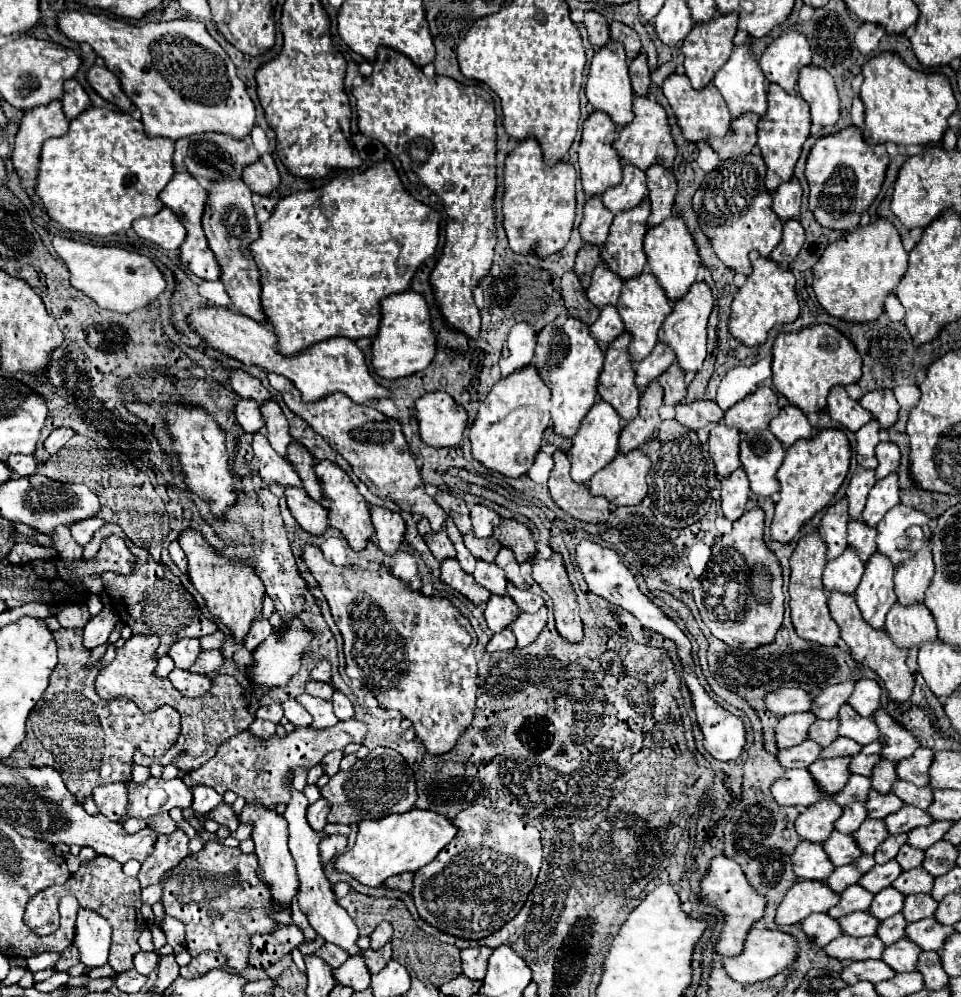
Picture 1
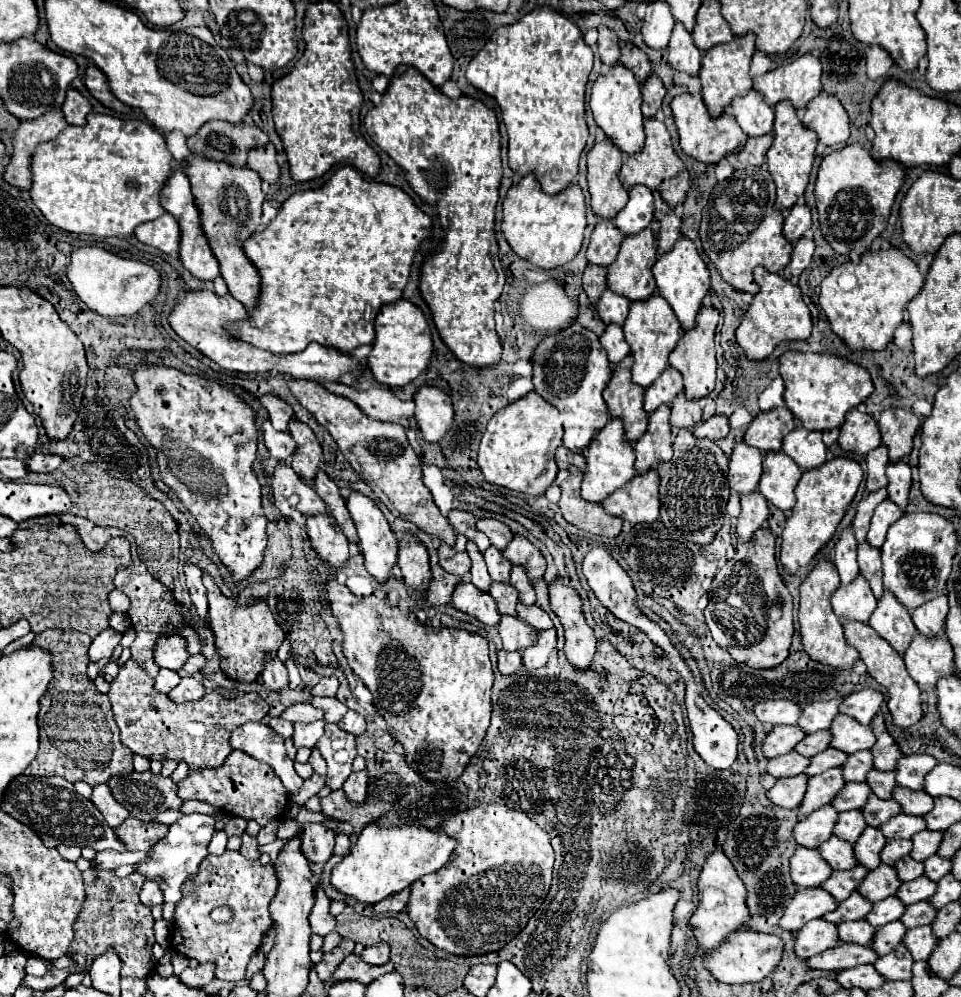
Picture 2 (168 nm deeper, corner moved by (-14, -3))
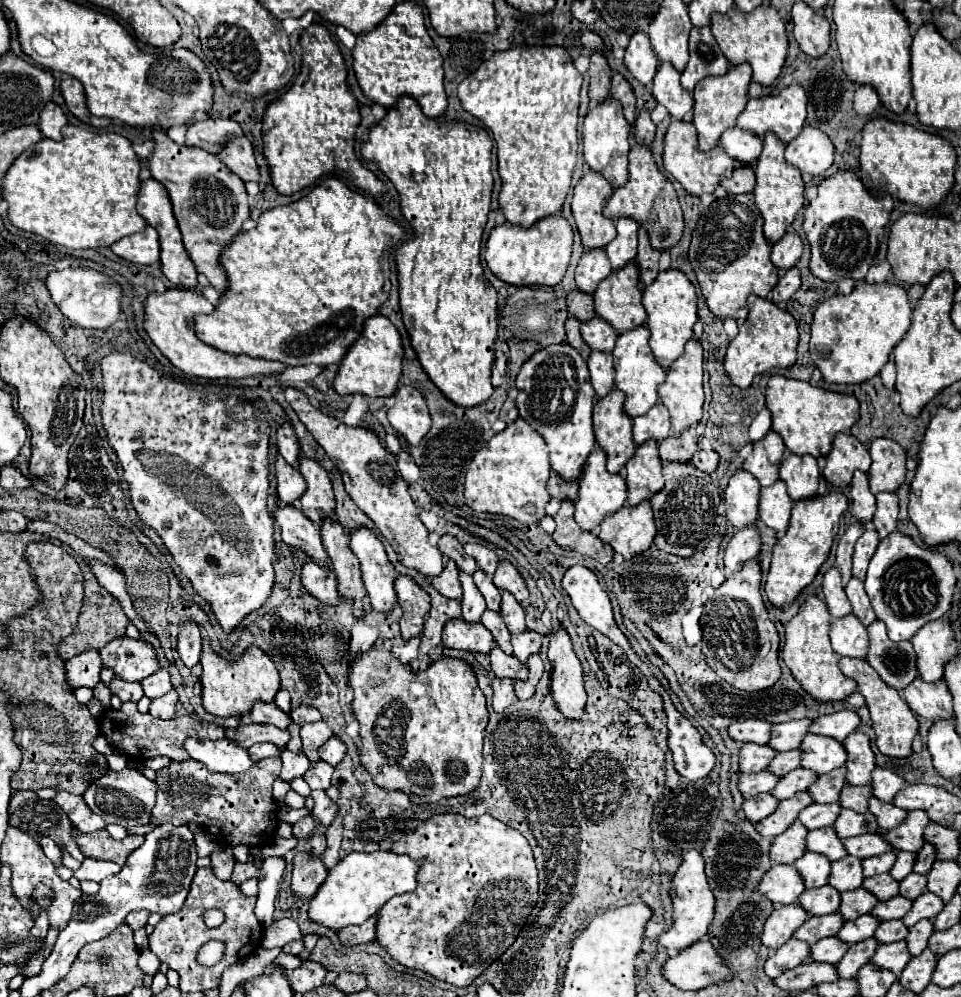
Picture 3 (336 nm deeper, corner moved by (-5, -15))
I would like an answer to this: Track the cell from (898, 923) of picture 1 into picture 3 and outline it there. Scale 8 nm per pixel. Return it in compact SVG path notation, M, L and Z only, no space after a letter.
M872 937L866 939L866 941L862 941L862 943L850 945L850 949L848 949L848 953L842 957L842 961L836 963L838 975L840 975L842 979L854 977L856 971L872 959L872 955L874 955L874 951L878 949L878 945L880 945L878 939L872 939Z

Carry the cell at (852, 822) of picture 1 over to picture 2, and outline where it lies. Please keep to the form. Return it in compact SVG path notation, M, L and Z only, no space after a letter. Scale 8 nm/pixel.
M859 809L855 811L845 811L845 813L839 813L837 817L837 823L833 827L833 835L843 839L843 841L849 841L849 843L855 843L859 839L859 835L863 833L865 829L865 819L861 815Z

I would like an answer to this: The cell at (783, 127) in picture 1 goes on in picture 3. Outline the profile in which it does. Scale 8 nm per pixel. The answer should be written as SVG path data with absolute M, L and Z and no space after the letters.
M764 135L764 149L758 157L758 163L754 167L756 171L756 189L754 189L754 201L764 217L764 235L770 243L776 243L792 225L796 213L800 211L804 203L804 181L796 167L790 167L784 159L786 145L780 139L774 139L774 135Z

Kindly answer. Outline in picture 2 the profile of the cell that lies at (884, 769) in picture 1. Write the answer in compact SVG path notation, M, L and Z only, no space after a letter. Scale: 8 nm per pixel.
M875 771L867 773L867 785L879 799L891 799L891 791L895 787L895 771Z

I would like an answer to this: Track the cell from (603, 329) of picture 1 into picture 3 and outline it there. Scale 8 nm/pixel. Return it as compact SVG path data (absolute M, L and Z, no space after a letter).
M592 351L588 359L590 369L590 381L596 389L598 397L604 397L612 385L614 385L614 365L612 365L612 353L606 351Z

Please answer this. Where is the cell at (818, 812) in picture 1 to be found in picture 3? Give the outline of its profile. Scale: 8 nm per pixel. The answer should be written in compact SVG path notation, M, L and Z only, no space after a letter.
M794 821L786 833L774 837L770 847L770 859L772 863L794 863L806 853L806 827L802 823Z

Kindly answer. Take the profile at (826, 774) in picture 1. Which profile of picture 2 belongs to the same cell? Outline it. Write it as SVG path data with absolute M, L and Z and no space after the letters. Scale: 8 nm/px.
M835 767L835 769L827 769L823 771L821 775L815 775L809 779L807 783L807 793L797 809L797 817L803 817L803 815L809 815L813 813L815 809L831 803L831 799L835 797L835 793L839 793L839 789L843 789L843 777L841 777L841 771Z

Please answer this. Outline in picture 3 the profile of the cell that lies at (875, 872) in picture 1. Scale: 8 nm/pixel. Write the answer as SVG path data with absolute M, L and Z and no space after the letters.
M858 887L854 891L842 893L842 903L840 903L838 911L844 915L846 921L852 921L864 913L870 913L876 903L878 903L878 899L874 899L870 895L870 891L866 891L864 887Z

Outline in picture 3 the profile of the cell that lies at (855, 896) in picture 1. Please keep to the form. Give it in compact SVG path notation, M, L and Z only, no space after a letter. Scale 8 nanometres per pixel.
M830 913L826 917L810 917L796 933L794 937L800 939L800 941L806 941L806 943L816 943L818 939L824 939L824 937L830 937L830 935L838 935L838 931L842 929L844 925L844 919L842 915L838 913Z

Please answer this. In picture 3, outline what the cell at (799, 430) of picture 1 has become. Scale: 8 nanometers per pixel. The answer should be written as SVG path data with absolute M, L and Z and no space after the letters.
M788 453L780 463L780 479L786 483L792 499L808 499L818 491L820 469L812 455Z

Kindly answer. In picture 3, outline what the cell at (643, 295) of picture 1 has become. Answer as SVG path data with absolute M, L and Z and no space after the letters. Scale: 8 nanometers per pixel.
M640 325L636 329L630 329L630 331L622 333L622 335L618 335L616 347L612 351L614 353L614 369L616 369L614 383L626 395L624 411L630 417L644 415L658 401L658 391L656 389L666 379L666 371L662 369L660 363L656 363L654 353L650 351L648 339L650 339L650 329L646 325Z

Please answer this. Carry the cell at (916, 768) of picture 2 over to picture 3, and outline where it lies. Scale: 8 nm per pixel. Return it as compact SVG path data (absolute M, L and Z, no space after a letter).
M874 769L872 771L872 793L874 797L878 797L880 801L886 801L886 803L892 803L894 801L894 795L906 787L906 779L898 773L894 773L892 769Z

